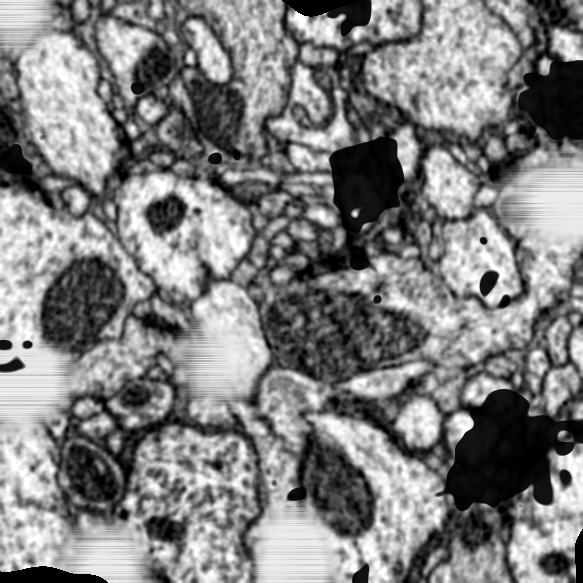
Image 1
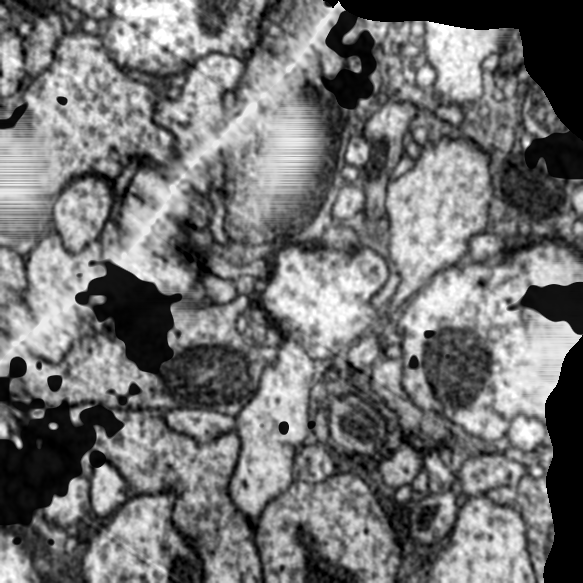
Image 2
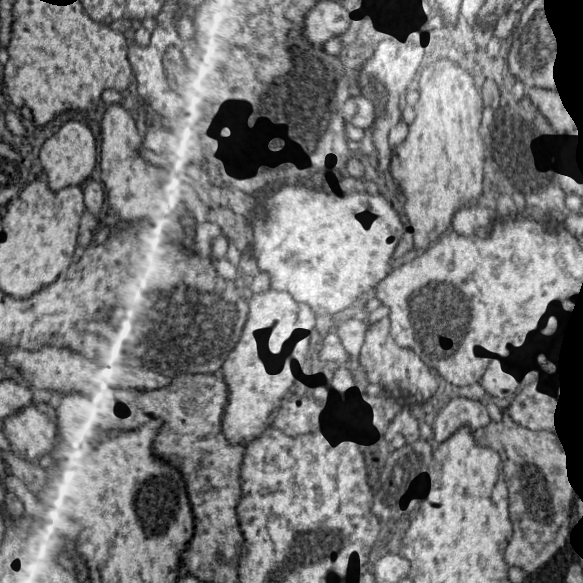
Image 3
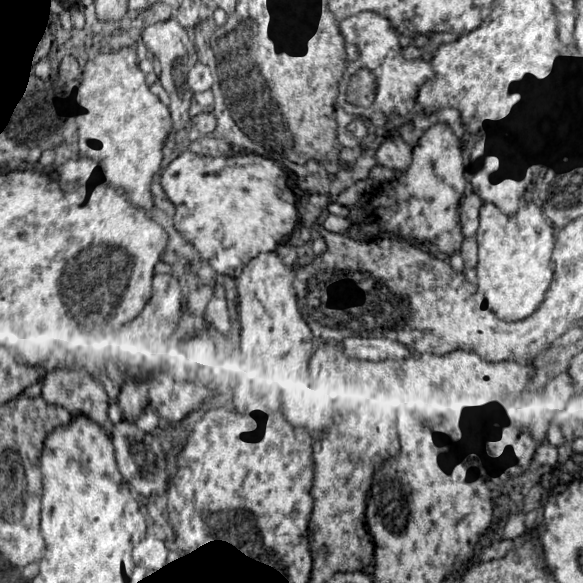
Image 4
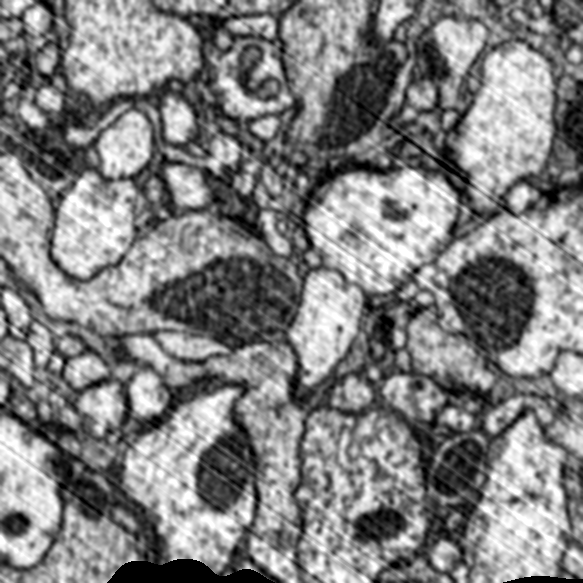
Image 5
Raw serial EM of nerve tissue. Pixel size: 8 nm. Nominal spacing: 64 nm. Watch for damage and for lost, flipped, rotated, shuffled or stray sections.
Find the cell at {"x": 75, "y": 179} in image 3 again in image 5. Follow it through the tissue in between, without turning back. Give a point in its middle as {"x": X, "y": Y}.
{"x": 125, "y": 147}

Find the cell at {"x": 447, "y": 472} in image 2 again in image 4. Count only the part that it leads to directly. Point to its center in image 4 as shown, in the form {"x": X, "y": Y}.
{"x": 134, "y": 397}

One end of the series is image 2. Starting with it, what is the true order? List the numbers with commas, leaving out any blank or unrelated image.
2, 4, 3, 5, 1

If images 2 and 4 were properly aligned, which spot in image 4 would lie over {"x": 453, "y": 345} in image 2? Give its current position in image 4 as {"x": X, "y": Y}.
{"x": 97, "y": 263}

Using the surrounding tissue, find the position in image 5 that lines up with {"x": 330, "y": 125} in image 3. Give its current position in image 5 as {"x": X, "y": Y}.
{"x": 390, "y": 106}

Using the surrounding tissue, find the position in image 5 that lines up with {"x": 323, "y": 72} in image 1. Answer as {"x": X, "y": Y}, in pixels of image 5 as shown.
{"x": 247, "y": 45}

